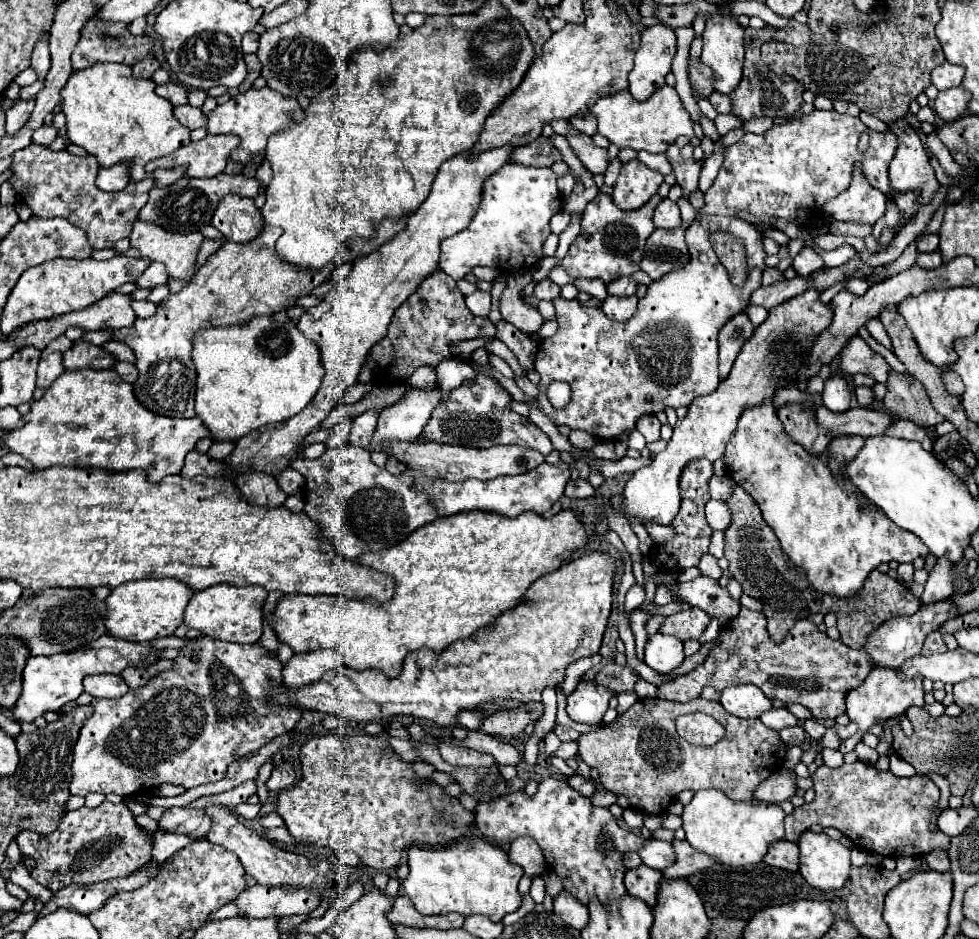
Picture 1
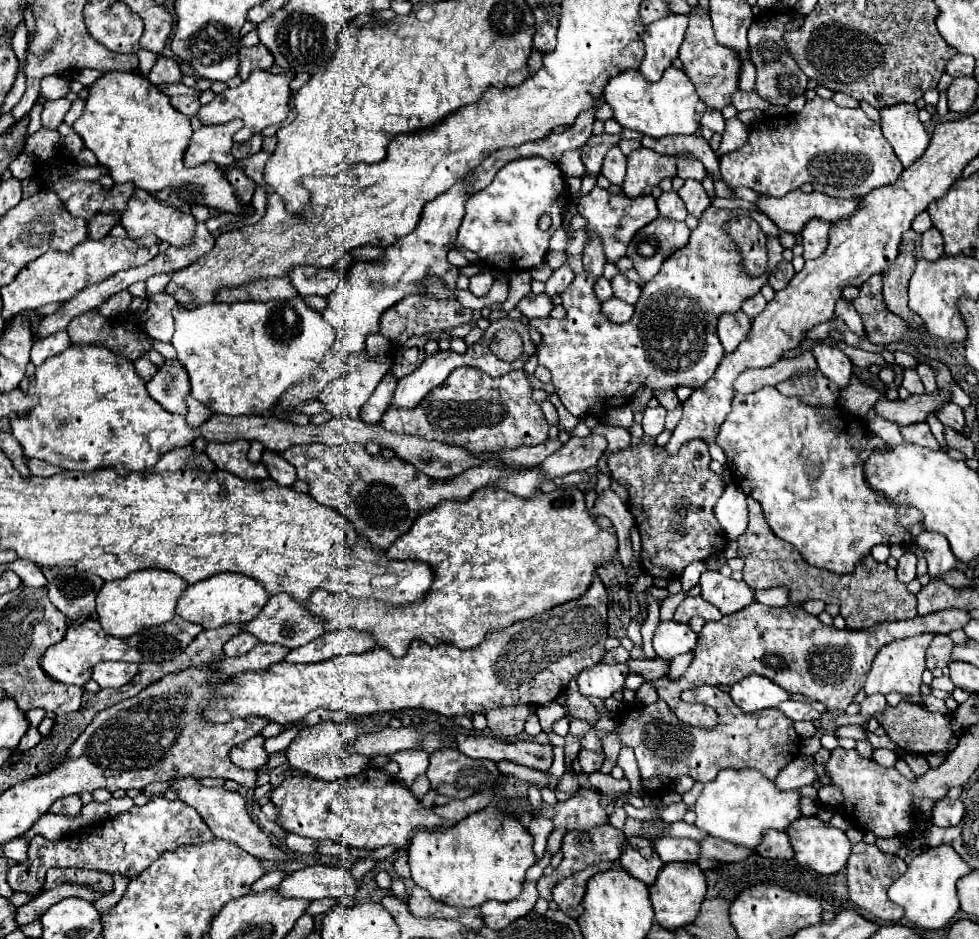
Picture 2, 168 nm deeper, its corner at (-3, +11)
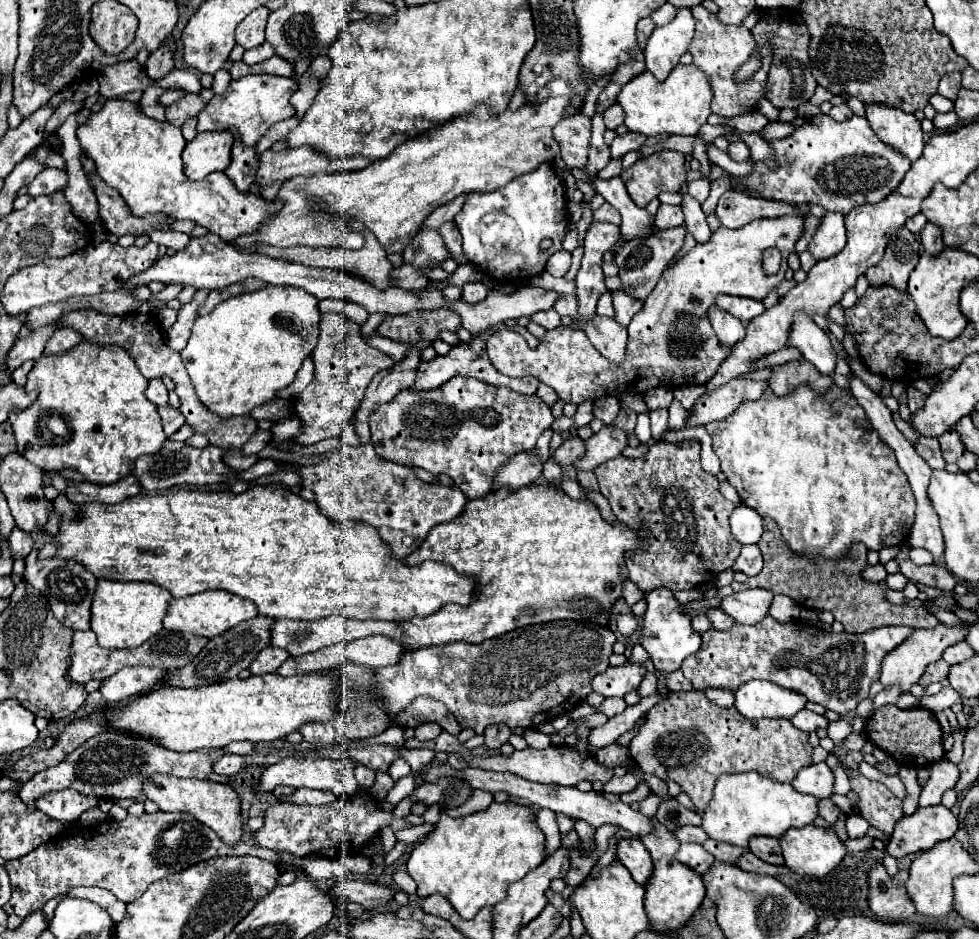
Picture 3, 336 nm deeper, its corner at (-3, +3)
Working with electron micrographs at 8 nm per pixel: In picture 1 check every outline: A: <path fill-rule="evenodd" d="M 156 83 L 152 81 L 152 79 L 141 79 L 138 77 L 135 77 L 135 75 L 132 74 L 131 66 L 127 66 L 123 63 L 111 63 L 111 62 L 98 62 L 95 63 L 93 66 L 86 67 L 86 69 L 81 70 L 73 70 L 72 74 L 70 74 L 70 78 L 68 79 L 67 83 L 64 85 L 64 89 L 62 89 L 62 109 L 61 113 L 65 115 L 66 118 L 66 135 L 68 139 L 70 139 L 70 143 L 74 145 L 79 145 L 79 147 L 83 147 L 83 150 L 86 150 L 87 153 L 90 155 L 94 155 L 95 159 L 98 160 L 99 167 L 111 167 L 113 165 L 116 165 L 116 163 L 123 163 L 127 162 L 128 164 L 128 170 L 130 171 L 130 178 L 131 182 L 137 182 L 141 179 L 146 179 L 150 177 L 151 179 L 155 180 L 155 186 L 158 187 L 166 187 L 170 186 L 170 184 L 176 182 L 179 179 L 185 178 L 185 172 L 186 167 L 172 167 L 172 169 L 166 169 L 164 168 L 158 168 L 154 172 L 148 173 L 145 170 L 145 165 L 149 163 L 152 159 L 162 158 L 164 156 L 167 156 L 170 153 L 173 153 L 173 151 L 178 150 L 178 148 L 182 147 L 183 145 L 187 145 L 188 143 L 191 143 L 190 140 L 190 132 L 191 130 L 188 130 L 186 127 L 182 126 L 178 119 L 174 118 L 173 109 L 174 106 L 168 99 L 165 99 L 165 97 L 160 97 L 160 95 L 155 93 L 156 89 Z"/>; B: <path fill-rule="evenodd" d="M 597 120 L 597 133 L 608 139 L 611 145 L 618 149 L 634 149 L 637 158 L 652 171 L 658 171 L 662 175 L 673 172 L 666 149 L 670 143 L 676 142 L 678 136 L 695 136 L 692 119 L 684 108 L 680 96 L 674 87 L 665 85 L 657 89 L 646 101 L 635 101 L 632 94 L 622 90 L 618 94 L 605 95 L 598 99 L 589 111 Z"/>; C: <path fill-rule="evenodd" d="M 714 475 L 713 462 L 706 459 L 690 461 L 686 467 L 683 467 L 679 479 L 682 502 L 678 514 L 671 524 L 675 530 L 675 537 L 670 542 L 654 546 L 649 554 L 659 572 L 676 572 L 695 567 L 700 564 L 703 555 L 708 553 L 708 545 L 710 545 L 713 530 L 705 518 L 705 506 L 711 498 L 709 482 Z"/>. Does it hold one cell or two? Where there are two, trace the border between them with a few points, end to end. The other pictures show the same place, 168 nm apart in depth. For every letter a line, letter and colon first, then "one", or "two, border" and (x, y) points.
A: one
B: two, border (637, 152), (642, 149), (652, 153), (661, 152), (664, 154)
C: one

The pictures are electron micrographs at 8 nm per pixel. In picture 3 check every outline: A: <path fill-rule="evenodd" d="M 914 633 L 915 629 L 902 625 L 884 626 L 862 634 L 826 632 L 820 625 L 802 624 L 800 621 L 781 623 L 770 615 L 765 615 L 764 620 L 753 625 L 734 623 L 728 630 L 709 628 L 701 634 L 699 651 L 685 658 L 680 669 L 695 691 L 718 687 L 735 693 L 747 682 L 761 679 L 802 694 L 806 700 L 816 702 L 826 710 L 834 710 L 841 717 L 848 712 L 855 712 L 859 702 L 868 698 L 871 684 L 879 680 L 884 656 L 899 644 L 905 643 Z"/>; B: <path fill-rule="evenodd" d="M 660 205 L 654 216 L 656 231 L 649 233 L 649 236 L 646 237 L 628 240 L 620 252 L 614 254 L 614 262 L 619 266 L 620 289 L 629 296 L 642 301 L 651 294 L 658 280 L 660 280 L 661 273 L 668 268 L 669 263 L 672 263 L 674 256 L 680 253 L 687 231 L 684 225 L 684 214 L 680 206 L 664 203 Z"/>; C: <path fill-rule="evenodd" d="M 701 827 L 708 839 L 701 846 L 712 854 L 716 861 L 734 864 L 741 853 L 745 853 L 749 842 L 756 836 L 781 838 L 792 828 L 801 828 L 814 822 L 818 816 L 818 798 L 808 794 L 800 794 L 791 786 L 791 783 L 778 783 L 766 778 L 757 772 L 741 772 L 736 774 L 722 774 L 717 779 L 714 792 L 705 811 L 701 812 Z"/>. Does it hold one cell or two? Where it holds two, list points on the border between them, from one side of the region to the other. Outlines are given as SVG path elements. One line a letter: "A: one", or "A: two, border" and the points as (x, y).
A: one
B: two, border (683, 225), (669, 227), (656, 229)
C: two, border (708, 839), (725, 841), (746, 849)

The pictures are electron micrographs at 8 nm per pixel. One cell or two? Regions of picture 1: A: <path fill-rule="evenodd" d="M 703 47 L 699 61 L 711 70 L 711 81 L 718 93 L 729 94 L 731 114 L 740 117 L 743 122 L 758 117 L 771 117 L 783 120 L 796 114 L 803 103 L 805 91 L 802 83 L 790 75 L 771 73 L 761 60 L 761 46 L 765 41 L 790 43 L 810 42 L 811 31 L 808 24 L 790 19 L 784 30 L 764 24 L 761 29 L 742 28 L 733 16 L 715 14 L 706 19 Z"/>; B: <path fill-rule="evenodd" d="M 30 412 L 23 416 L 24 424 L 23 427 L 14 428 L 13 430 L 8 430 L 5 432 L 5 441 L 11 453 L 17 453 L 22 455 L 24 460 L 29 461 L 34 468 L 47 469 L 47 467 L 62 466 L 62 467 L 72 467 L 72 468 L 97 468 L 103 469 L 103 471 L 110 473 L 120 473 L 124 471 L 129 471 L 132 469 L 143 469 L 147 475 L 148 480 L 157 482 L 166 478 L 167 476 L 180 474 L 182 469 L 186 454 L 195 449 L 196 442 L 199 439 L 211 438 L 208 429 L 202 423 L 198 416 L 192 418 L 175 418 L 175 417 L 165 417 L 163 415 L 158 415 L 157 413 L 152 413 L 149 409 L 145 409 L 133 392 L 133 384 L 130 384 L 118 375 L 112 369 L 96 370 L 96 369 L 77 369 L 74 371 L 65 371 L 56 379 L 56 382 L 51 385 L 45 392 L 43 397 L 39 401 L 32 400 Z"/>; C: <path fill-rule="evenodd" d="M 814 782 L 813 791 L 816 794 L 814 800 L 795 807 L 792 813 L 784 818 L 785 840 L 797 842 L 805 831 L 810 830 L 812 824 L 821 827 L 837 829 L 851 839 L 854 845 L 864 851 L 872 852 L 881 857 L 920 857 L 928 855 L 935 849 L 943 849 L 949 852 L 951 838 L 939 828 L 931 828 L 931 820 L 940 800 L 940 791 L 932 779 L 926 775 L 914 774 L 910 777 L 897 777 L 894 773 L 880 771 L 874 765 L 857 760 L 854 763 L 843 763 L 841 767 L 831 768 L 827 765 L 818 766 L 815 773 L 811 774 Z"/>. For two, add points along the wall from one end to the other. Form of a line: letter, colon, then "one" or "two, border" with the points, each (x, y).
A: two, border (744, 28), (742, 74), (739, 82), (729, 94)
B: one
C: one

